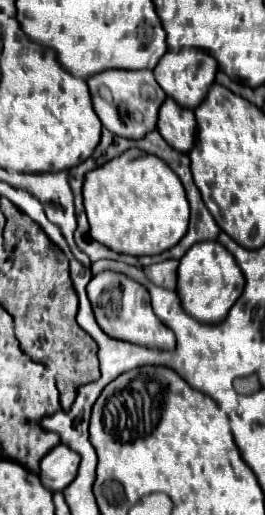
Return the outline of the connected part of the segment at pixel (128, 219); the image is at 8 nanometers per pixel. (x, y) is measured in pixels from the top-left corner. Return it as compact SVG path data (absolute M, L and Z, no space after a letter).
M134 148L124 152L116 160L110 160L108 164L88 172L82 194L84 194L84 212L90 224L90 236L96 242L110 248L112 252L130 256L156 256L176 246L178 240L188 230L190 210L188 210L188 200L184 196L184 188L178 176L158 156Z

